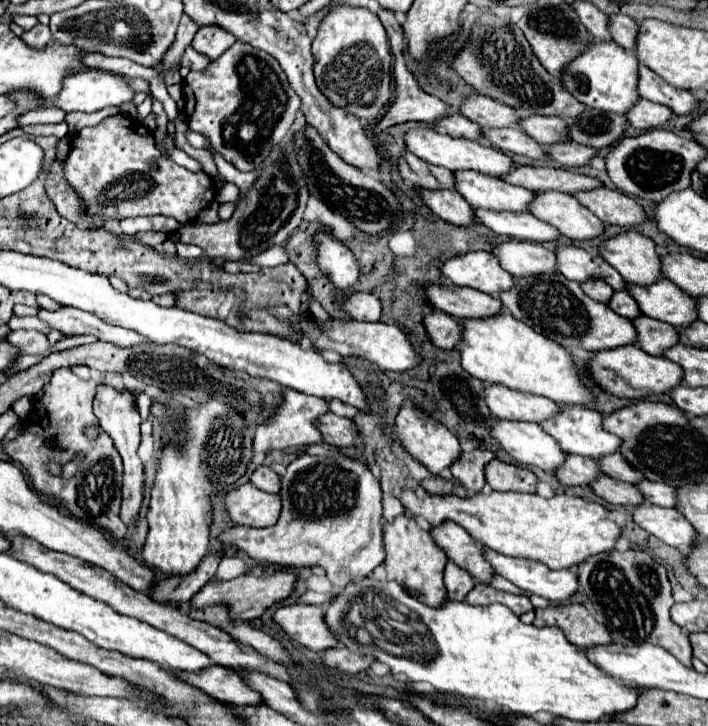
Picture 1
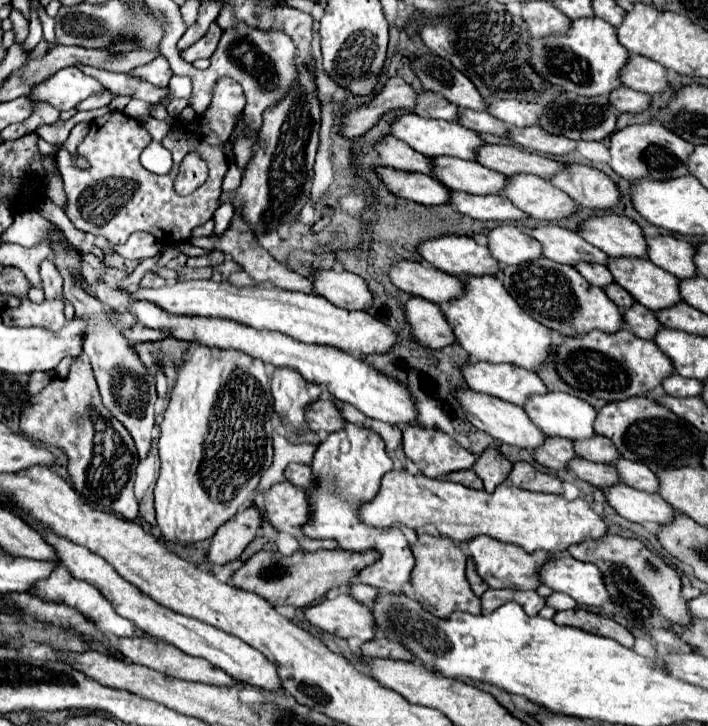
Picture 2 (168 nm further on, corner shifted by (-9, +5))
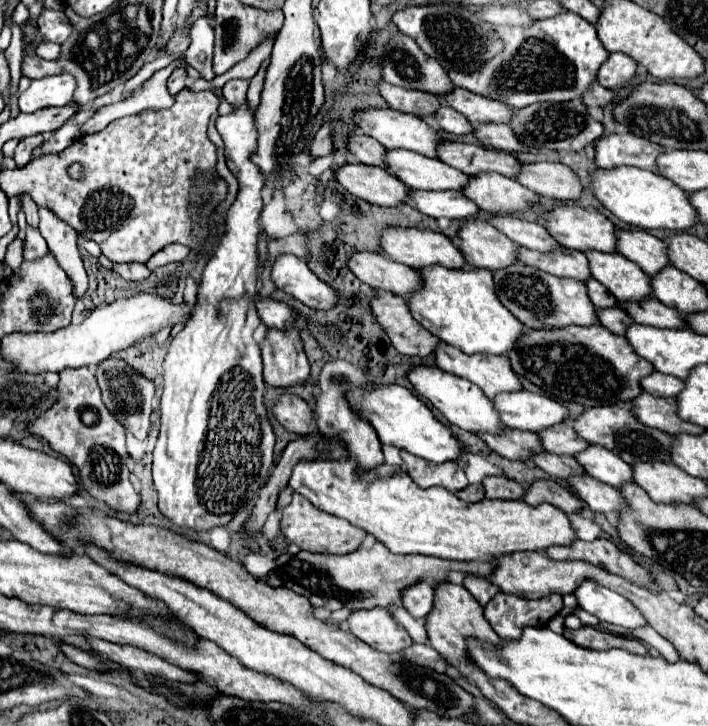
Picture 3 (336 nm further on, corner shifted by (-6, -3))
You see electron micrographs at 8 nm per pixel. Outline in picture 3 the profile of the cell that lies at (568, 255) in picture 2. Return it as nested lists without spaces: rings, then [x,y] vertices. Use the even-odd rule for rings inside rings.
[[[496,216],[490,220],[492,226],[496,226],[502,234],[506,234],[510,240],[514,240],[518,246],[536,250],[536,252],[556,252],[564,250],[562,244],[552,240],[550,232],[534,222],[514,218],[514,216]]]

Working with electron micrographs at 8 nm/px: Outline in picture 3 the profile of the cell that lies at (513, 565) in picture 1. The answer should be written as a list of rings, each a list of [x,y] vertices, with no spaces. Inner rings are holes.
[[[584,580],[584,584],[576,588],[574,596],[582,610],[594,614],[602,622],[610,622],[628,630],[634,630],[646,622],[630,600],[612,592],[610,588],[604,588],[602,584],[594,584],[594,580]]]

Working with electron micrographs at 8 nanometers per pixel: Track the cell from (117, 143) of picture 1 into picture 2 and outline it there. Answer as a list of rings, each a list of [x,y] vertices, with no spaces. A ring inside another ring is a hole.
[[[219,78],[213,86],[213,98],[207,110],[191,122],[175,120],[169,128],[161,144],[173,154],[173,168],[165,176],[157,176],[145,170],[139,162],[141,152],[149,146],[151,134],[141,126],[139,120],[123,114],[123,112],[109,112],[91,122],[89,134],[77,146],[79,156],[85,156],[91,162],[89,170],[73,168],[71,156],[65,148],[61,148],[55,156],[57,168],[63,176],[65,184],[65,214],[75,224],[75,228],[83,232],[91,232],[95,236],[107,238],[111,244],[125,244],[133,232],[149,232],[155,236],[159,244],[181,244],[191,238],[193,228],[203,226],[207,220],[213,218],[215,210],[221,206],[221,184],[229,170],[229,160],[223,152],[223,146],[211,146],[205,142],[201,126],[205,126],[217,134],[217,138],[229,138],[237,120],[237,114],[245,108],[243,88],[231,78]],[[195,152],[199,154],[209,168],[207,182],[197,188],[189,196],[179,196],[173,190],[173,180],[177,176],[179,164],[185,154]]]

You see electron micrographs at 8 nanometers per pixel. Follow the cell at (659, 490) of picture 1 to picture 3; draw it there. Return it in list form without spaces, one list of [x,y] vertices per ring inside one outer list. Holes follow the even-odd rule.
[[[592,444],[584,452],[576,454],[576,460],[586,468],[586,472],[592,478],[604,484],[610,484],[614,488],[622,488],[624,484],[634,482],[632,468],[624,460],[620,460],[616,454],[612,454],[610,450],[598,444]]]

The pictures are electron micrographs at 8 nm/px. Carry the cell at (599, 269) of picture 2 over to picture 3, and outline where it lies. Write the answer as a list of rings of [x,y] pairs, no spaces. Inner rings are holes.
[[[520,248],[518,260],[522,264],[540,268],[544,272],[550,272],[554,276],[560,278],[574,278],[574,280],[590,280],[590,268],[588,268],[588,260],[582,252],[578,250],[560,250],[560,252],[550,252],[550,254],[540,254],[528,248]]]

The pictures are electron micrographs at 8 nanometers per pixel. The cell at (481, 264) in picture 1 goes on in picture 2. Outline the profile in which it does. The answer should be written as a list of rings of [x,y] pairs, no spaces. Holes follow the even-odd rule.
[[[443,234],[433,240],[425,240],[417,248],[419,256],[435,266],[441,272],[447,272],[451,276],[483,276],[483,274],[497,274],[499,264],[497,260],[491,260],[491,254],[487,252],[487,246],[479,246],[469,236],[457,236],[457,234]]]

